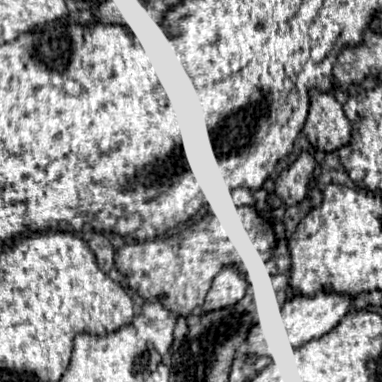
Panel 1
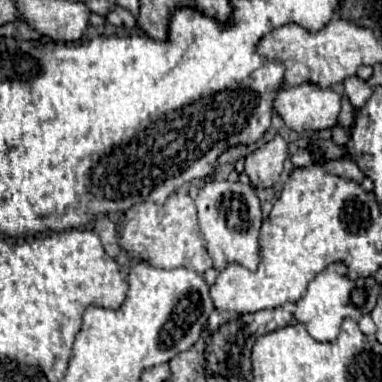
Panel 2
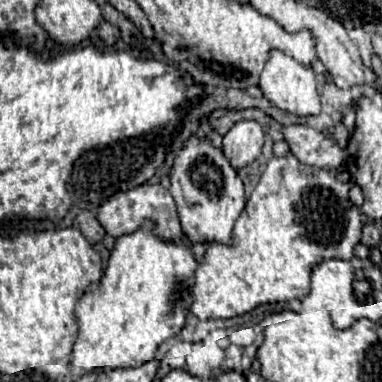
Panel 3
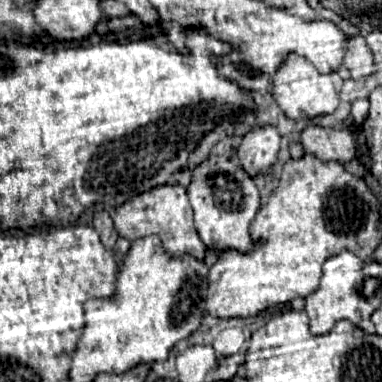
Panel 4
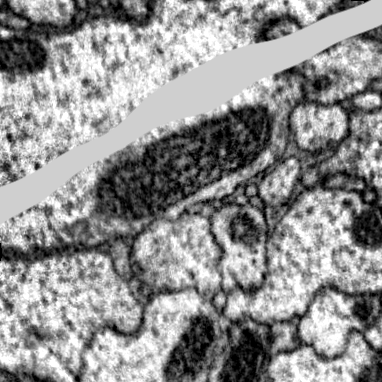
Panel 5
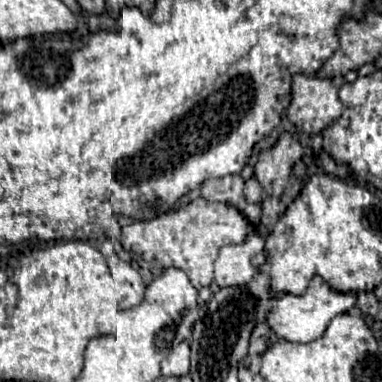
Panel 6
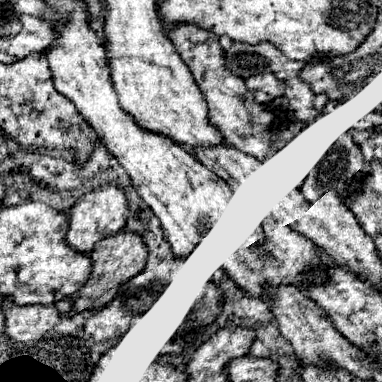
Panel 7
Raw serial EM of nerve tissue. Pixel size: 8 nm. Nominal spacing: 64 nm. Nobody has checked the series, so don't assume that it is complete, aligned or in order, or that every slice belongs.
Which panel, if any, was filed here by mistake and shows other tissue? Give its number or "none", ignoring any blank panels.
7

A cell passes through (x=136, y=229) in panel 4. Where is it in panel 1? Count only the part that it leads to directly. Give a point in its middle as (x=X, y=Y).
(x=185, y=264)

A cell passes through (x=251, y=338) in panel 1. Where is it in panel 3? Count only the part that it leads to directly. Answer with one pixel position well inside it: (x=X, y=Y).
(x=335, y=302)

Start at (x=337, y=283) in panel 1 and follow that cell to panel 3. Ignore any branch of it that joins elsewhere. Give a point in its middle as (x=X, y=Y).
(x=300, y=215)

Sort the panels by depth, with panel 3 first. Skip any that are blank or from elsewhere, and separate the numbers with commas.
3, 4, 2, 5, 6, 1

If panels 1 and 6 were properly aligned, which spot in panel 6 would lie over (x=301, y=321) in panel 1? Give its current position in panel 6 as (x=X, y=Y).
(x=289, y=318)

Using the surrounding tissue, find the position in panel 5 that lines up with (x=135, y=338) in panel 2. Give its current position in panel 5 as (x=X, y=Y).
(x=148, y=359)

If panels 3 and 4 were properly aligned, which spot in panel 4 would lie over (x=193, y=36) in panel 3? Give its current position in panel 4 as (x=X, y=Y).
(x=205, y=29)

